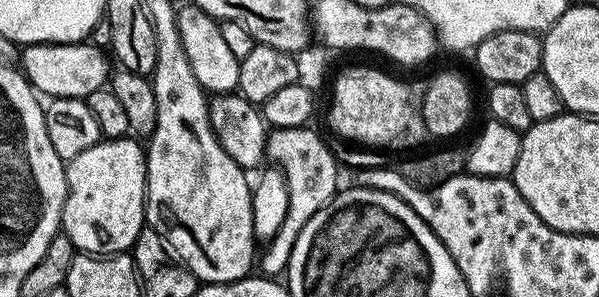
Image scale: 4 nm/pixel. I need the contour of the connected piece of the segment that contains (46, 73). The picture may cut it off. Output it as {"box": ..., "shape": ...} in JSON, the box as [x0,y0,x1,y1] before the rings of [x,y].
{"box":[22,42,109,98],"shape":[[[91,42],[29,44],[23,52],[22,71],[37,93],[45,97],[48,95],[48,98],[87,98],[94,90],[105,87],[109,83],[109,57],[105,49],[98,48]]]}

